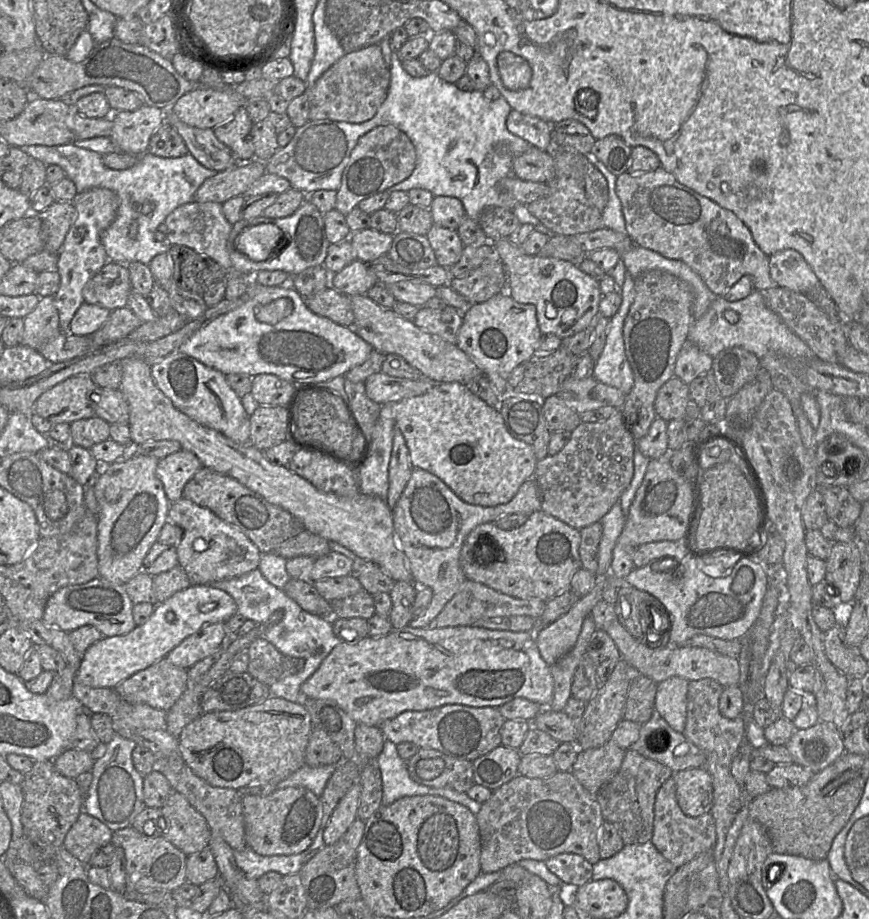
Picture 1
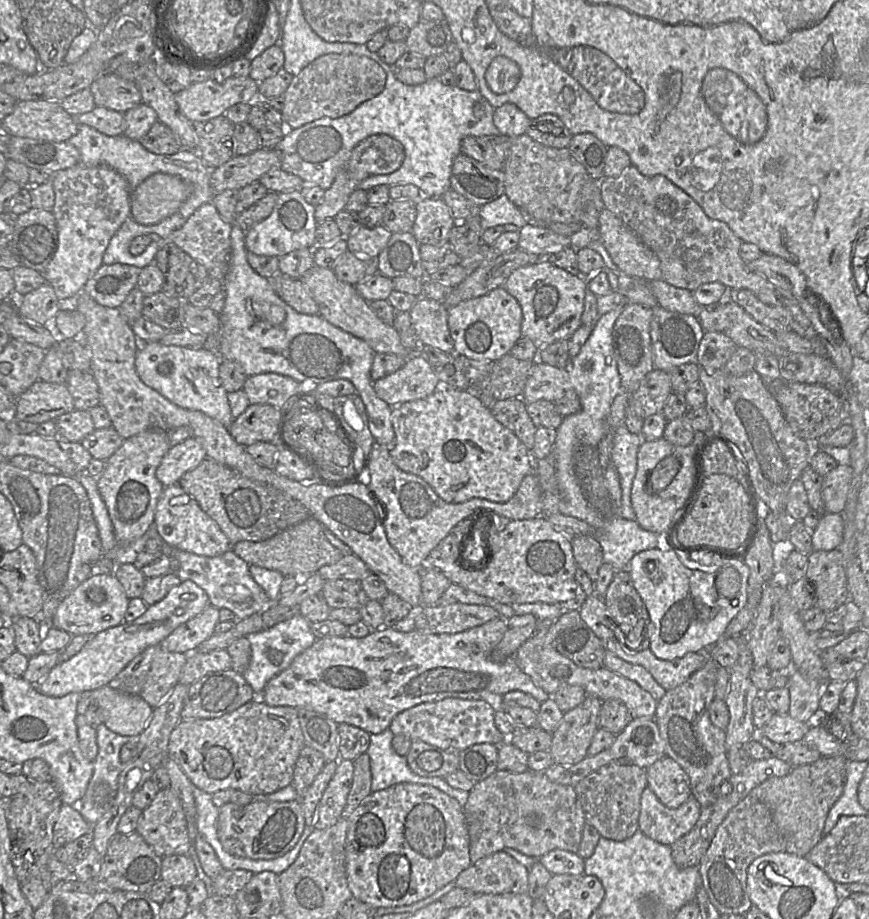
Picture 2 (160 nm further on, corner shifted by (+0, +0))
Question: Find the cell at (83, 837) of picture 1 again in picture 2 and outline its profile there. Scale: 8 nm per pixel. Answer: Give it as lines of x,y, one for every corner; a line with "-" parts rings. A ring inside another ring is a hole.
63,804
53,828
54,849
80,838
92,830
92,826
76,808

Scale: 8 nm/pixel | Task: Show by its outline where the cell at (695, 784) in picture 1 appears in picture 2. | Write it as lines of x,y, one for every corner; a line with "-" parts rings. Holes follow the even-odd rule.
662,757
646,768
647,785
668,808
678,808
692,796
685,771
671,758

